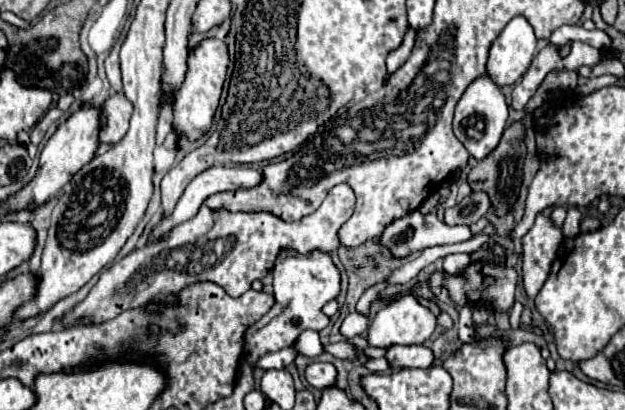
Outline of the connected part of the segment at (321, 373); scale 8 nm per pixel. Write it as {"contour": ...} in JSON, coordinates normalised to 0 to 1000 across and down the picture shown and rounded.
{"contour":[[[498,883],[491,898],[488,898],[488,927],[501,941],[501,946],[523,946],[523,941],[533,941],[536,937],[536,917],[539,917],[539,902],[533,888],[523,888],[523,883]]]}

